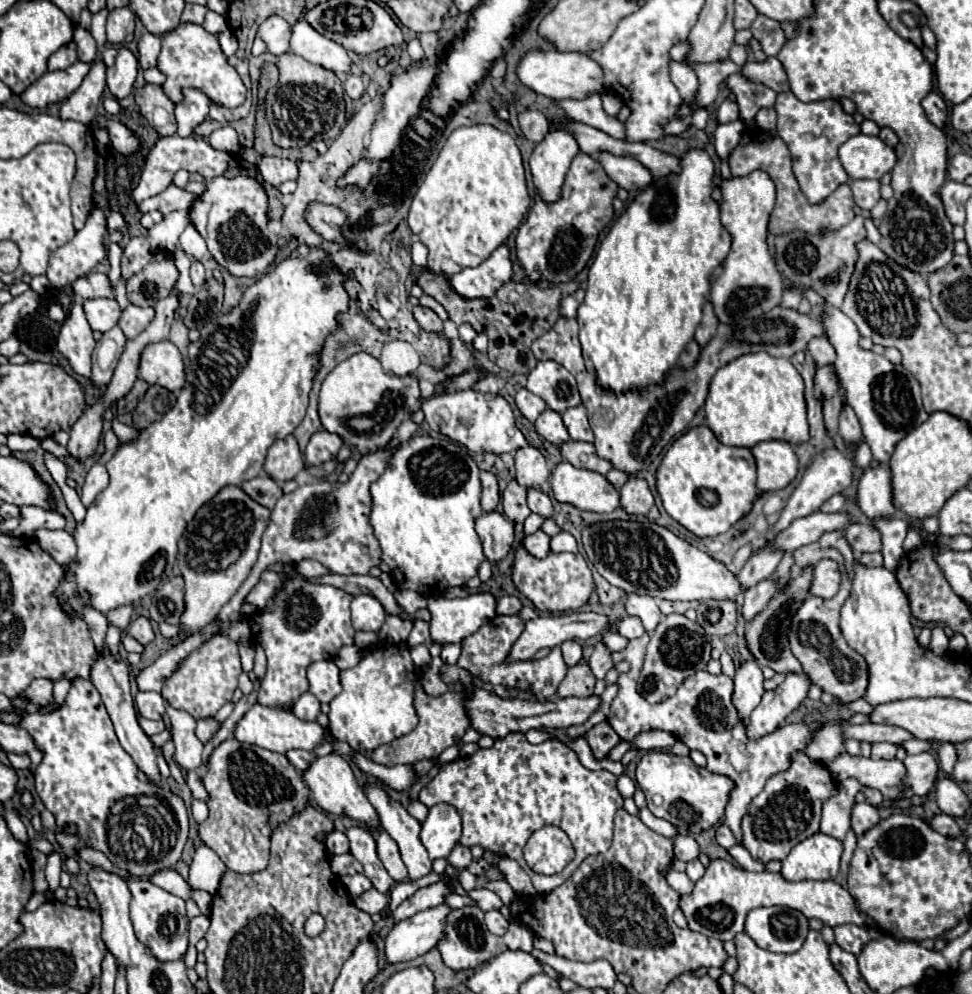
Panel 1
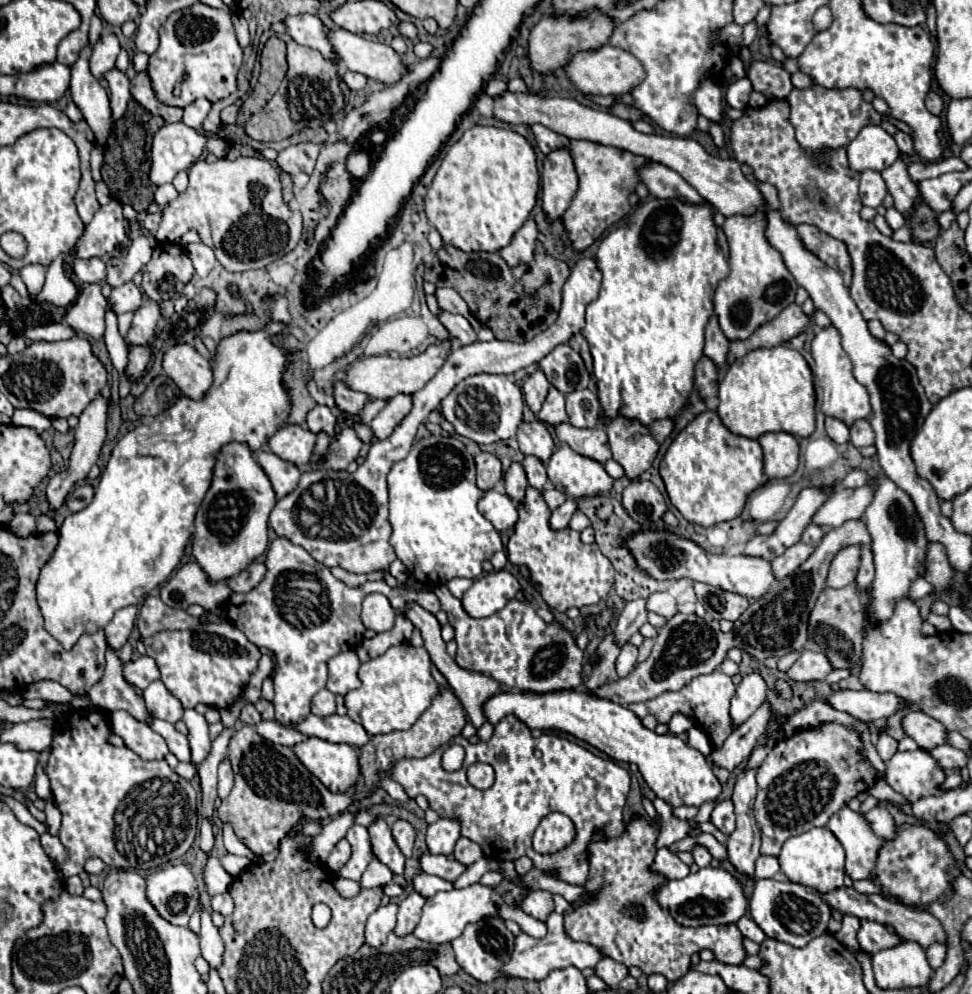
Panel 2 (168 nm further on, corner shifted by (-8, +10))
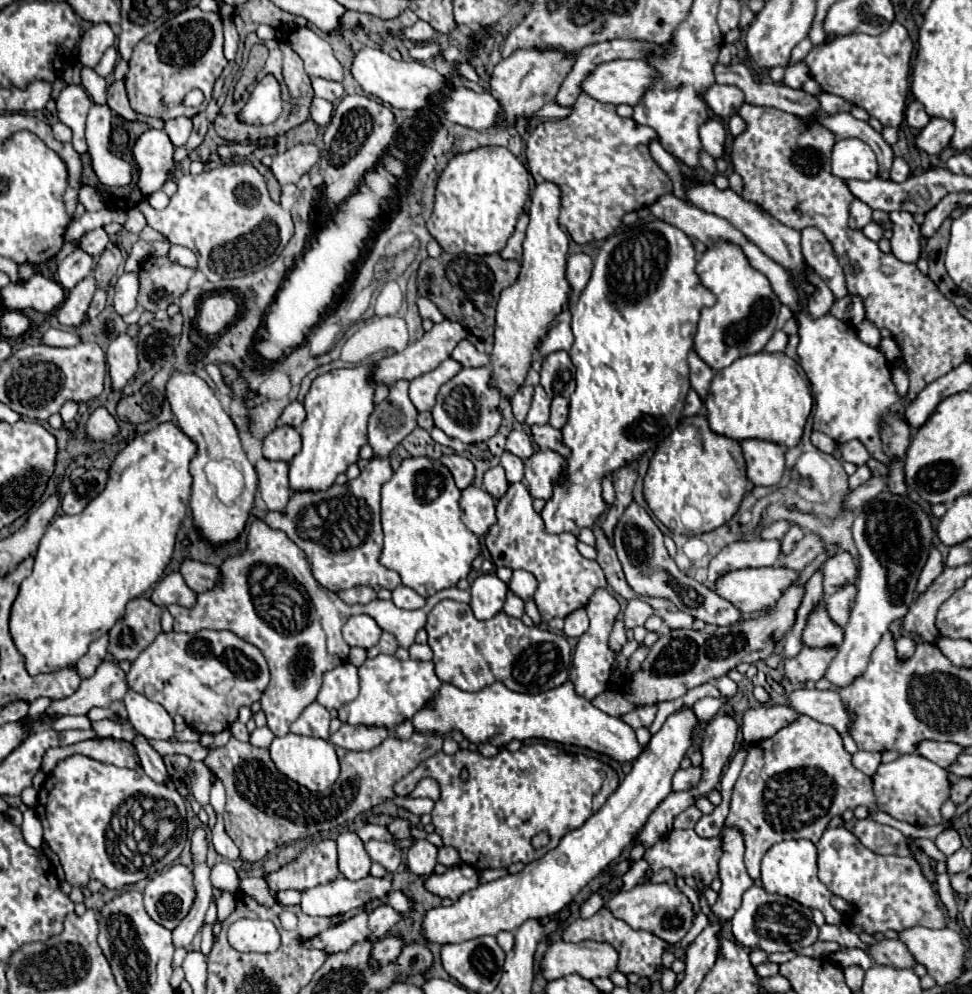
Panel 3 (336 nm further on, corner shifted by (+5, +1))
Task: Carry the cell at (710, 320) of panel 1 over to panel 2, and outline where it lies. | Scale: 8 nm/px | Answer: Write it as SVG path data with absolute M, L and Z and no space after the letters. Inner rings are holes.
M712 317L706 325L706 345L704 345L704 355L710 357L710 361L714 361L716 369L720 373L724 373L728 367L726 367L726 353L728 353L728 345L730 341L724 337L720 325L718 325L718 319Z

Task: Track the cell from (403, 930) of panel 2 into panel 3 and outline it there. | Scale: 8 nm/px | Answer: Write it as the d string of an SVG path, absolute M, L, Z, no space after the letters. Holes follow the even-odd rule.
M389 934L383 940L377 940L373 944L373 960L375 960L375 964L385 964L385 962L391 962L393 958L397 958L403 944L405 942L403 942L403 938L399 934Z

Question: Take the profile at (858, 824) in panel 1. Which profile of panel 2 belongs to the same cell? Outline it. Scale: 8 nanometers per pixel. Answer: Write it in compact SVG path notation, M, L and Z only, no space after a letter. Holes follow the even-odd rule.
M876 805L874 809L870 809L870 811L866 813L866 821L870 823L872 831L874 831L878 837L882 837L884 841L892 841L892 839L896 837L896 823L894 823L894 819L892 819L892 815L888 813L886 807Z

